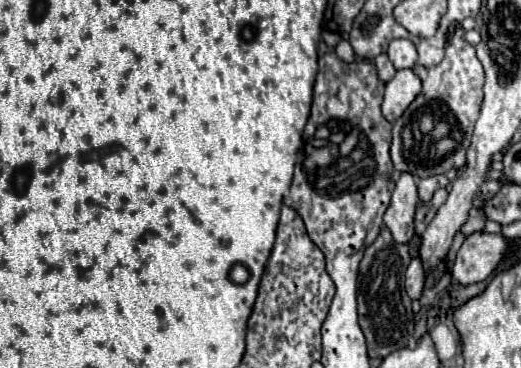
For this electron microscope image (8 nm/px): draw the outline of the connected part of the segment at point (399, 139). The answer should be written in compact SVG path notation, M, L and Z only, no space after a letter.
M449 26L449 34L451 44L447 46L445 58L439 66L413 66L413 72L423 82L423 90L393 124L391 160L397 172L411 172L413 176L423 178L445 174L449 168L465 166L465 154L483 102L485 74L475 48L463 40L465 32L461 30L461 26Z

